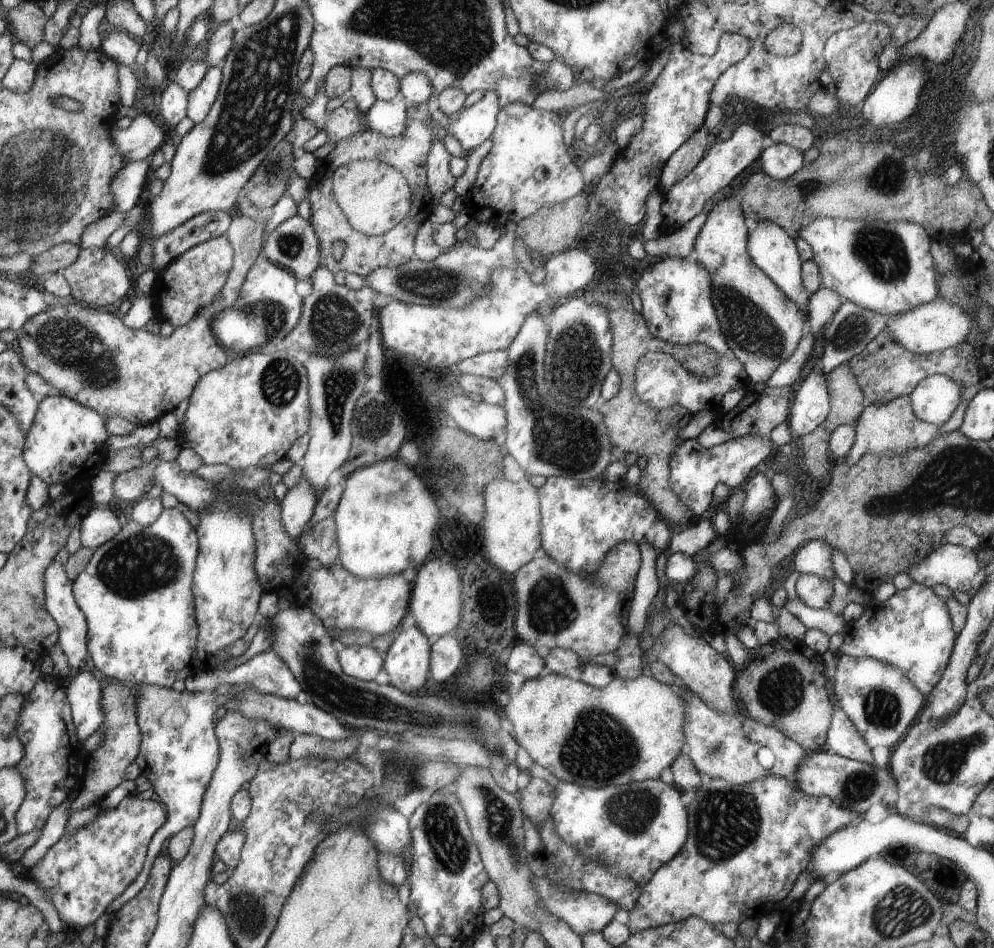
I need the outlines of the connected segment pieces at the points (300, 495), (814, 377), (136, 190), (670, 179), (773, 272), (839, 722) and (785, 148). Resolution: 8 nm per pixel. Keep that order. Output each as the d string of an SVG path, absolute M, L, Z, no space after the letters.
M300 481L282 498L280 512L284 530L294 542L298 543L303 535L303 529L312 518L319 498L316 490L312 490L306 482Z
M813 370L796 388L792 398L791 416L788 416L788 426L794 434L802 437L815 431L824 423L830 413L828 380L824 372Z
M152 158L126 163L112 182L113 210L127 213L134 209L142 198L142 192L152 179Z
M706 126L696 130L691 139L667 161L658 184L660 194L668 192L676 182L680 182L684 176L688 176L696 168L696 164L700 163L708 150L709 135L710 132Z
M770 220L766 222L752 223L753 230L748 236L748 253L751 254L752 261L775 282L776 286L786 294L788 300L792 300L800 312L806 314L808 321L809 302L811 293L803 286L802 260L798 256L794 240L784 232L779 224L774 224Z
M839 706L833 707L835 714L831 720L831 728L827 736L827 744L823 750L829 753L848 757L863 763L874 764L871 745L867 743L859 729L855 727L851 717Z
M772 144L760 156L760 164L765 174L771 178L787 180L799 172L806 164L804 152L786 144Z

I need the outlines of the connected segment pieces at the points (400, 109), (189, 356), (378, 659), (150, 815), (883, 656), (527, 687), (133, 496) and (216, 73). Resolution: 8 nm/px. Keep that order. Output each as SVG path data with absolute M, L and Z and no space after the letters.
M377 102L365 114L371 132L386 137L398 137L405 134L407 128L407 110L405 102Z
M241 214L234 216L225 236L234 246L235 259L221 299L188 324L175 328L170 336L130 330L120 316L82 303L52 307L24 324L19 339L23 363L61 395L94 408L108 419L124 418L136 427L159 421L160 416L172 412L182 400L189 398L194 384L208 372L223 368L234 358L211 332L212 318L233 307L239 299L247 273L262 253L266 230L267 221L258 222Z
M339 646L337 653L342 671L359 681L374 681L383 668L382 656L370 646Z
M131 794L114 809L100 809L95 819L76 834L64 835L32 868L23 868L21 876L45 889L58 912L63 928L84 929L94 925L106 913L108 905L122 894L142 872L152 836L167 823L168 812L161 802L144 800Z
M913 582L906 589L897 590L888 600L866 606L863 615L849 623L838 654L876 659L892 665L900 669L924 696L928 696L947 670L956 637L946 600L936 595L932 587Z
M555 673L548 674L544 678L527 679L524 685L516 694L510 695L510 702L506 705L506 711L510 722L514 725L512 736L518 747L524 748L532 757L535 764L542 766L548 770L560 782L571 782L584 787L600 788L610 785L627 785L634 781L643 781L648 779L660 779L660 772L668 766L673 766L676 758L680 754L684 754L685 746L685 700L682 699L682 692L669 684L664 684L649 673L640 675L633 679L616 678L605 687L595 687L594 685L586 684L584 681L576 681L570 677L556 675Z
M154 463L142 468L134 468L124 473L117 473L114 480L114 496L124 502L137 502L151 490L150 482L154 476Z
M220 67L209 68L200 85L190 93L190 104L187 117L194 125L203 123L208 112L214 107L223 85L223 72Z

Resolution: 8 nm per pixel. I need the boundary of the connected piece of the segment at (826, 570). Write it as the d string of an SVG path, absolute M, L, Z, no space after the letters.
M812 540L804 544L796 556L794 566L800 574L815 574L824 580L832 581L835 570L832 568L832 548L824 540Z

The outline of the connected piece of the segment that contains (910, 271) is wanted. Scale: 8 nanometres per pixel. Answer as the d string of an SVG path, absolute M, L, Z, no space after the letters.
M817 217L800 228L798 237L812 248L821 276L821 287L836 290L844 302L854 302L885 316L898 316L920 304L938 298L938 276L932 260L932 236L922 225L908 222L882 222L874 218L832 219Z

